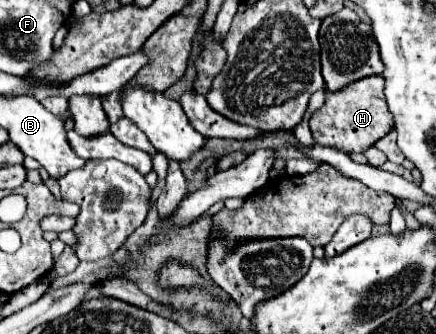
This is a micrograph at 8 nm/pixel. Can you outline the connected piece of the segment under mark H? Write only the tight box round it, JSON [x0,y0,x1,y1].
[309,76,393,152]

